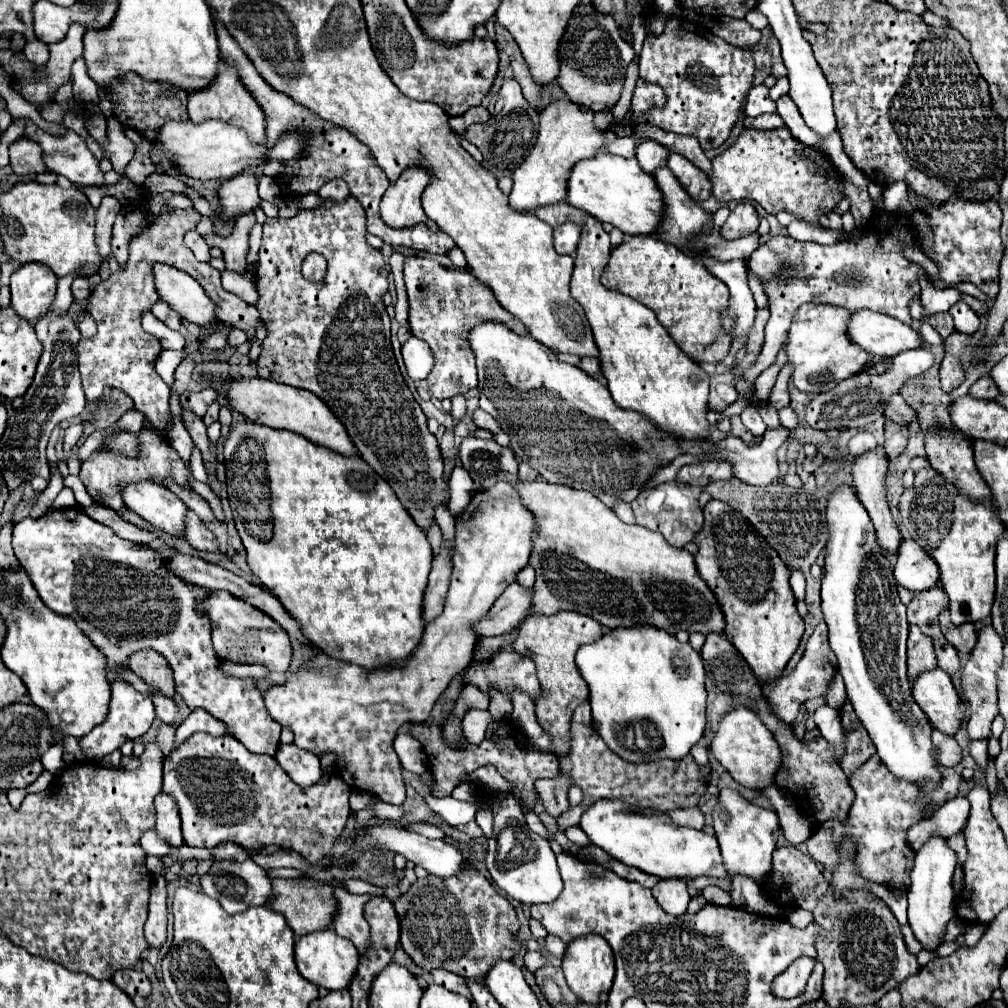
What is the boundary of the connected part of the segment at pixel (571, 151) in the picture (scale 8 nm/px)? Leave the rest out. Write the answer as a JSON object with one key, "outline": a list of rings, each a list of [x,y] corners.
{"outline":[[[568,100],[552,102],[540,112],[540,134],[538,142],[532,148],[530,156],[514,170],[514,186],[508,194],[510,208],[518,212],[534,212],[542,206],[558,204],[566,198],[566,180],[570,168],[582,160],[596,154],[598,148],[604,146],[604,132],[598,132],[592,124],[592,110],[572,104]]]}

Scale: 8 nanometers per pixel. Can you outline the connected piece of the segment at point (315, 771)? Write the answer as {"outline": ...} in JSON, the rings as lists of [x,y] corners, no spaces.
{"outline":[[[294,744],[280,746],[276,752],[276,760],[286,770],[286,774],[302,788],[312,786],[322,778],[320,760],[312,752],[302,750]]]}

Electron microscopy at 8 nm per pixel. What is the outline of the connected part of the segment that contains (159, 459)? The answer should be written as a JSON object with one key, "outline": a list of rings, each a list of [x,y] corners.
{"outline":[[[144,428],[138,432],[138,456],[126,456],[118,452],[96,452],[82,462],[79,478],[94,502],[100,502],[120,514],[128,512],[124,504],[124,496],[120,496],[120,488],[118,488],[120,484],[130,484],[132,480],[156,480],[156,484],[164,486],[164,480],[172,478],[178,486],[192,490],[190,464],[186,464],[180,458],[180,454],[172,448],[170,442],[166,442],[164,436],[160,436],[156,430],[144,430]]]}

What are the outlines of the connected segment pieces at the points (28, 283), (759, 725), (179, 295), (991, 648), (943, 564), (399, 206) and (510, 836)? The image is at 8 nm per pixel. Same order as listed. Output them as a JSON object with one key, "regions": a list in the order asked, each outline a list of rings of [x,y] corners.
{"regions":[[[[24,264],[10,276],[12,290],[12,308],[14,312],[28,320],[36,322],[44,316],[56,294],[56,274],[44,264]]],[[[744,706],[722,714],[718,722],[718,730],[710,744],[710,752],[732,774],[732,778],[738,784],[746,788],[754,788],[754,790],[762,790],[770,786],[782,762],[780,746],[774,740],[772,732],[764,726],[764,722],[750,708],[744,708]]],[[[156,264],[154,276],[160,298],[168,302],[184,320],[204,330],[216,326],[216,304],[194,278],[166,264]]],[[[984,626],[982,630],[978,630],[978,642],[976,642],[974,650],[970,652],[966,666],[962,668],[962,692],[970,706],[970,718],[966,722],[966,732],[972,740],[990,738],[990,724],[998,714],[996,672],[1000,668],[1000,660],[1002,660],[1002,640],[1000,640],[1000,636],[996,636],[992,626]]],[[[922,468],[916,472],[914,486],[904,490],[898,510],[910,538],[914,538],[940,568],[940,580],[950,598],[952,624],[984,620],[994,602],[994,548],[1006,532],[992,502],[970,500],[934,468]]],[[[408,166],[382,196],[382,220],[392,228],[406,228],[418,222],[426,222],[428,216],[422,210],[420,196],[430,180],[432,176],[424,166]]],[[[514,794],[498,798],[494,810],[494,830],[488,840],[486,868],[492,874],[496,886],[512,900],[520,904],[552,902],[562,892],[562,878],[556,866],[556,856],[550,850],[548,840],[534,834],[524,818],[522,806]]]]}

